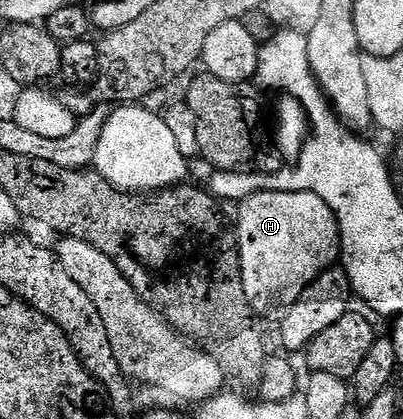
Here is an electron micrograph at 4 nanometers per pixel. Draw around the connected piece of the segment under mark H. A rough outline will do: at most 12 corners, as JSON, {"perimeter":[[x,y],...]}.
{"perimeter":[[317,193],[240,202],[245,297],[293,305],[340,258]]}

